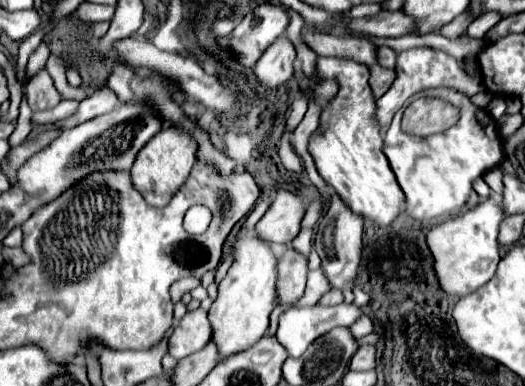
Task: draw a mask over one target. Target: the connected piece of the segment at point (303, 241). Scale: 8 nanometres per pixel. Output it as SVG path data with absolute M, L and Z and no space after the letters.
M303 230L303 232L291 242L291 248L297 250L299 254L303 254L303 256L309 256L311 240L313 240L313 232L311 232L311 230Z

